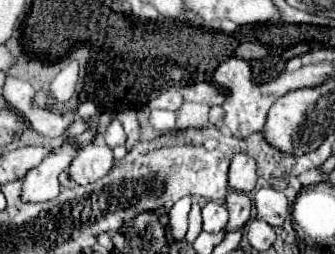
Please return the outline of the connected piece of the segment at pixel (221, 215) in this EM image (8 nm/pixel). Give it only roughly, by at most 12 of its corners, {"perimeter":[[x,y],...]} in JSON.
{"perimeter":[[208,201],[202,207],[202,231],[222,231],[228,211]]}

